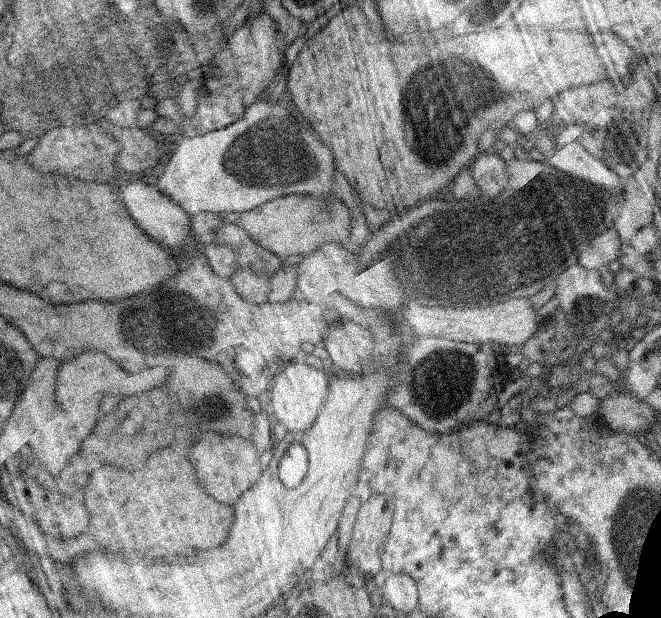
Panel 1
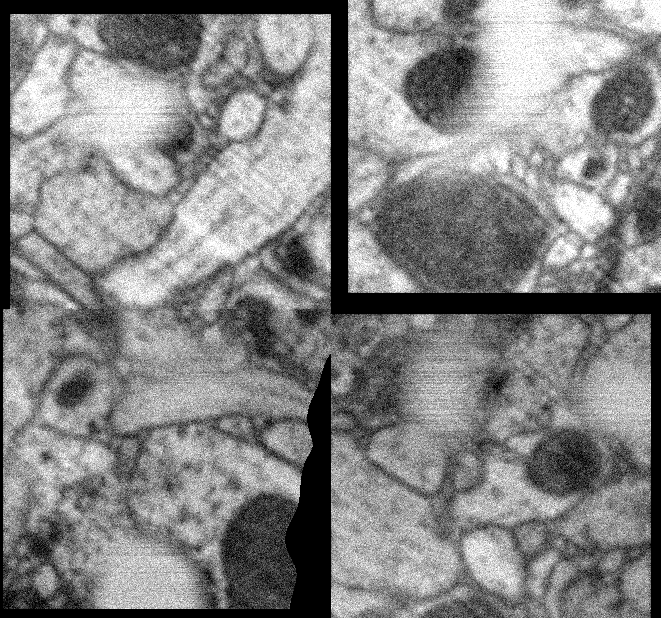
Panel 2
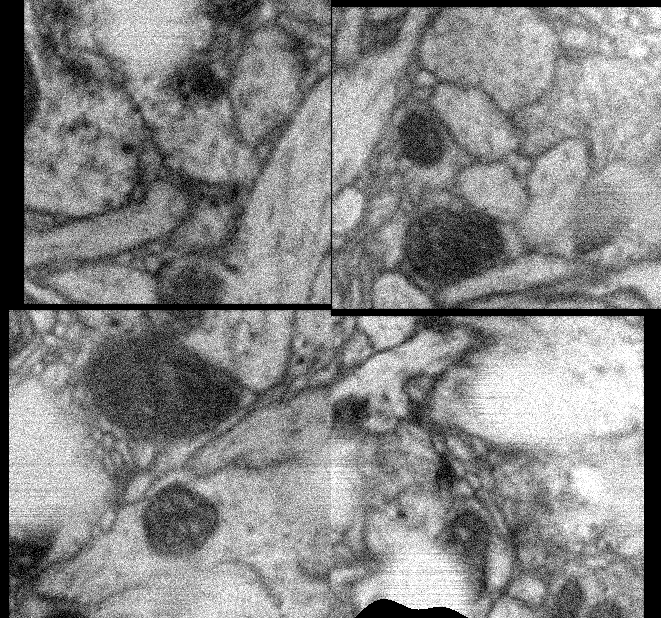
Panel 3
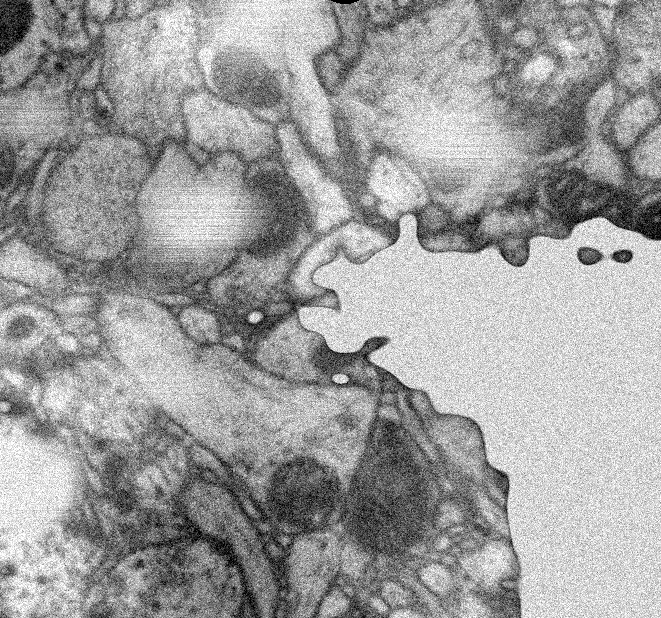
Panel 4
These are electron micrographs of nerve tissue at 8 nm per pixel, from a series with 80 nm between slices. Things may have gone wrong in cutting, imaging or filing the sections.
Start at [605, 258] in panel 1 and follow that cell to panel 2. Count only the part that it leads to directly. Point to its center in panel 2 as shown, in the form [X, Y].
[566, 250]

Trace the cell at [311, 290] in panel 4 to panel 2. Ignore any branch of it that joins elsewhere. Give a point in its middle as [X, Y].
[493, 562]

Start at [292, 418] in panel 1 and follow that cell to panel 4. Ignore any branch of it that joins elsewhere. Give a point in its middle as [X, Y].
[201, 326]

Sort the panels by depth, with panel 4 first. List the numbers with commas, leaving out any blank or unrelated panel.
4, 3, 2, 1

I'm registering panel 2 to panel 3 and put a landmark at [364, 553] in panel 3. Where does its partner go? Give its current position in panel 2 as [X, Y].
[591, 325]

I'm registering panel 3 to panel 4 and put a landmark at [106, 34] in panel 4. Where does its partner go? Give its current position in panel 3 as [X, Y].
[649, 58]

